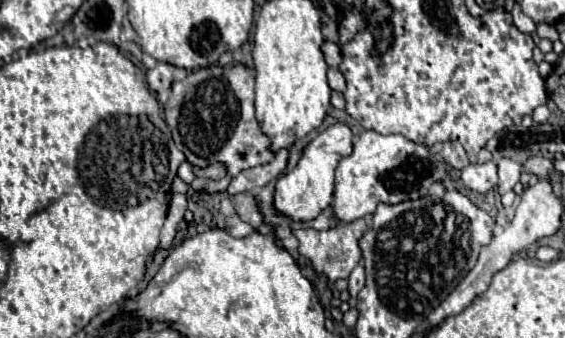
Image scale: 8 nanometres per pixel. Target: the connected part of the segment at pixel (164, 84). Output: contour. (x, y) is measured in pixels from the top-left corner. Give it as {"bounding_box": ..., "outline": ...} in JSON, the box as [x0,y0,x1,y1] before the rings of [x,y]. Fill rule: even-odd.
{"bounding_box":[147,63,173,93],"outline":[[[157,63],[153,69],[147,71],[147,83],[155,93],[169,91],[173,83],[173,65]]]}

